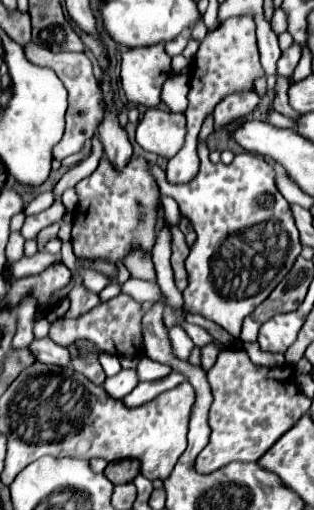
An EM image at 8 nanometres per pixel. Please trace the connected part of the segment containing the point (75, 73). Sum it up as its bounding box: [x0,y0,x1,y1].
[25,45,105,159]

